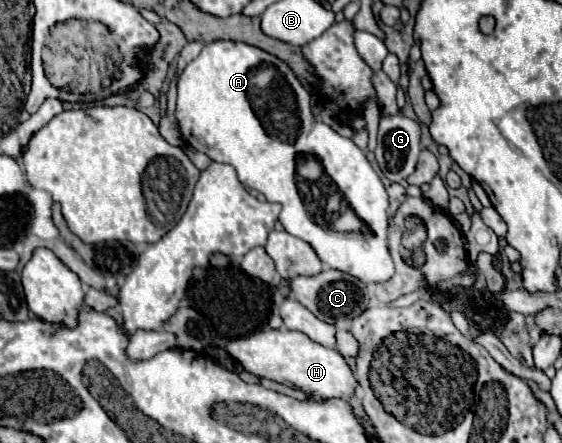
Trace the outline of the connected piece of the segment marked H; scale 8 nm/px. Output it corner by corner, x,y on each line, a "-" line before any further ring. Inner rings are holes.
285,327
283,329
263,329
249,337
227,343
225,351
229,353
229,357
239,361
245,371
249,371
257,377
265,377
265,379
301,389
307,395
315,395
321,399
333,399
333,397
347,399
353,395
355,377
353,377
349,365
345,363
345,359
335,349
317,345
303,333
289,331

